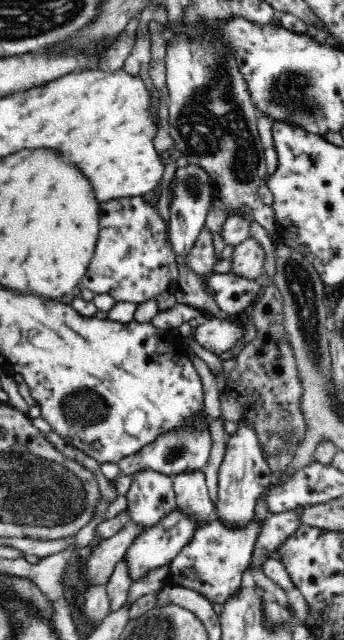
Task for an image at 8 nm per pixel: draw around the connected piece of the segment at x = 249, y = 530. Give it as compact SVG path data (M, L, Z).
M218 519L200 526L182 551L169 563L167 584L192 590L204 596L212 605L223 606L241 588L242 575L249 569L256 535L260 533L262 526L254 520L242 530L230 528Z

